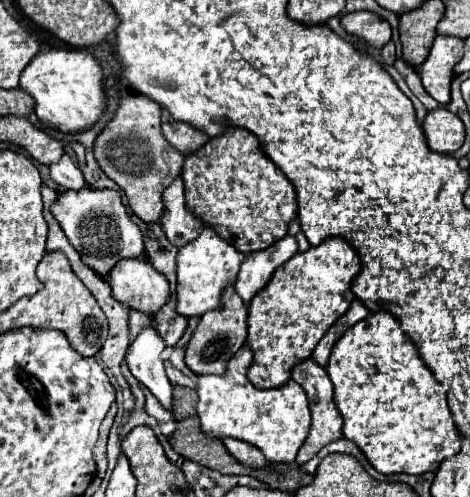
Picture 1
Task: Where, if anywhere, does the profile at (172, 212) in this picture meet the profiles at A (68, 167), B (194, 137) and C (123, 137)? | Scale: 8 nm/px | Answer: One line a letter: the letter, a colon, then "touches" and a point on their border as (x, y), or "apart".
A: apart
B: apart
C: touches (161, 197)

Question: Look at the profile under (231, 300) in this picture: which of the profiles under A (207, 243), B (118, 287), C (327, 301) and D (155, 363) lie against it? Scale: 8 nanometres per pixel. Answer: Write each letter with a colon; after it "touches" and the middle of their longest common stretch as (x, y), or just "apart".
A: touches (220, 302)
B: apart
C: touches (247, 324)
D: apart

